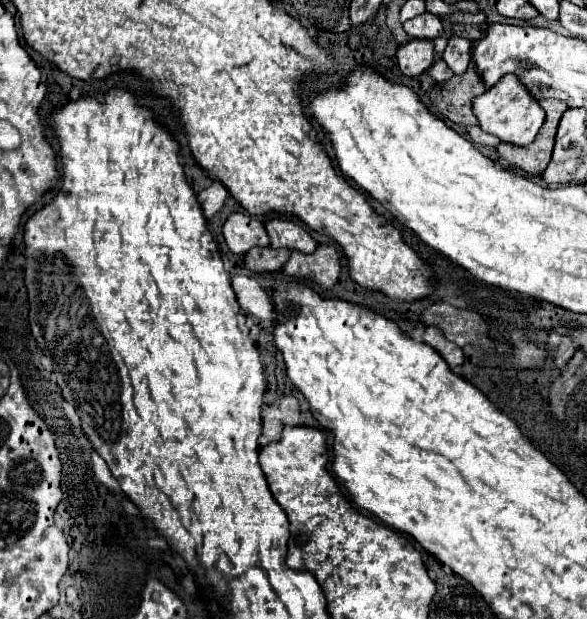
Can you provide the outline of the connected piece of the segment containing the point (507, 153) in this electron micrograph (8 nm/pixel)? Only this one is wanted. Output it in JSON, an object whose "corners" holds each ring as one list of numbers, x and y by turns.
{"corners":[[554,99,542,101,540,107,546,111,546,121,544,121,544,125,532,145,528,145,528,147,516,147,510,143,498,145,500,157,504,161,508,161,512,167,526,171,528,175,542,175,544,169,548,167,548,163,552,159,558,121,560,121,562,113,568,109,566,103,554,101]]}

